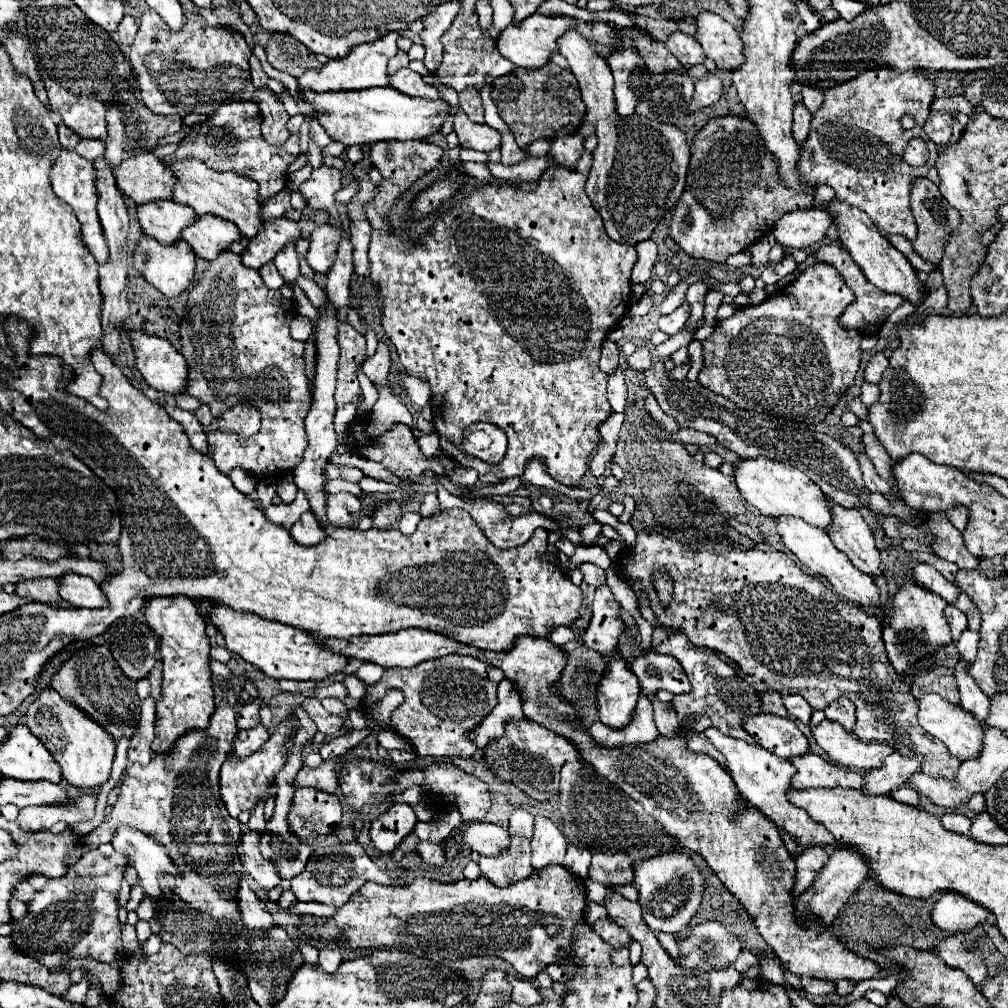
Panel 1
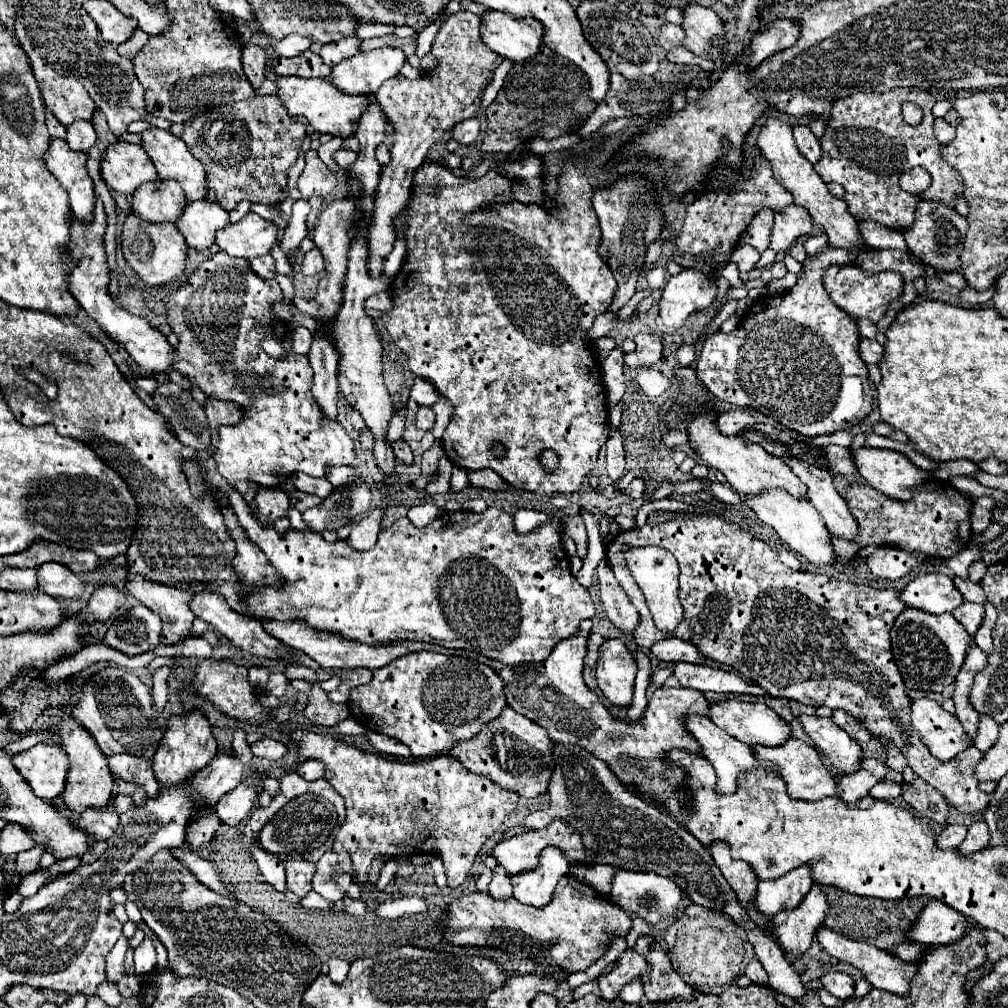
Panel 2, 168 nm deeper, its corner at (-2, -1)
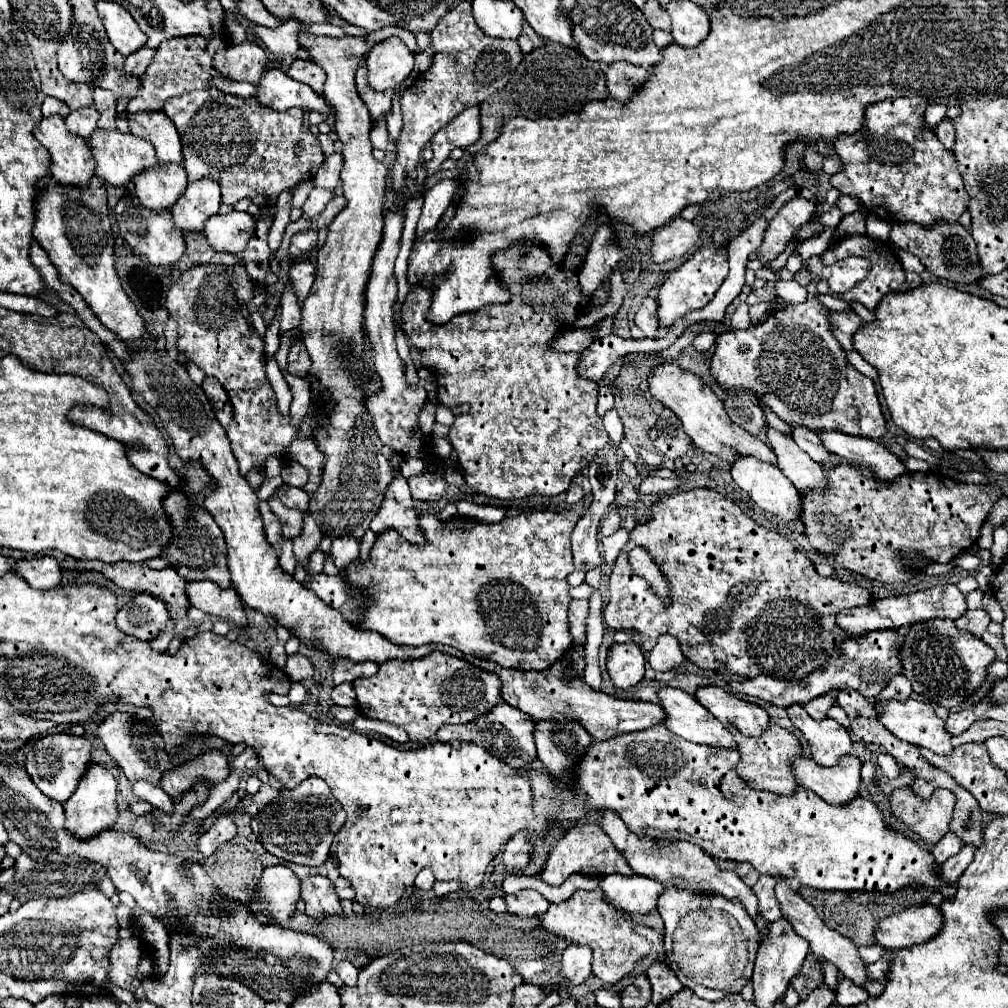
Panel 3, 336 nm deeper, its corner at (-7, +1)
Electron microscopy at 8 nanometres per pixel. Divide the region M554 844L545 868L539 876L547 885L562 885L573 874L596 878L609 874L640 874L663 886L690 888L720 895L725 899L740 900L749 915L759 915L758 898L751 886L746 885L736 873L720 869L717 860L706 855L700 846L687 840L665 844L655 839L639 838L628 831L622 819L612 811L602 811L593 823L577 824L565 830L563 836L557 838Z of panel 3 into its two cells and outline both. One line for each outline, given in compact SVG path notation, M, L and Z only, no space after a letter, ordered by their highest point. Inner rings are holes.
M602 811L596 817L604 833L608 835L617 851L626 858L626 862L633 869L634 874L644 875L663 886L673 885L681 889L690 888L695 891L720 895L725 899L737 899L742 902L747 913L758 916L758 898L751 886L746 885L740 877L732 871L724 871L717 865L715 858L704 853L700 846L687 840L672 842L671 844L659 843L655 839L639 838L628 831L622 819L614 812Z
M598 822L577 824L571 829L565 830L563 836L555 840L553 850L548 856L545 868L541 871L539 878L547 885L559 886L573 874L581 874L590 877L601 878L604 875L620 874L629 876L634 874L626 858L604 833Z

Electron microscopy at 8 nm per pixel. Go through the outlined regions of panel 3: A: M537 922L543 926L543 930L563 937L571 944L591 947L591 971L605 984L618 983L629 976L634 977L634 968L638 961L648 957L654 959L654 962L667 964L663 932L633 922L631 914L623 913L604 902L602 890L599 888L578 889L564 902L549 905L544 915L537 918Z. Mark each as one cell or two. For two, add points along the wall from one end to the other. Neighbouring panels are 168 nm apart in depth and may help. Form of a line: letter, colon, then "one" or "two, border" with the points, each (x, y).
A: one

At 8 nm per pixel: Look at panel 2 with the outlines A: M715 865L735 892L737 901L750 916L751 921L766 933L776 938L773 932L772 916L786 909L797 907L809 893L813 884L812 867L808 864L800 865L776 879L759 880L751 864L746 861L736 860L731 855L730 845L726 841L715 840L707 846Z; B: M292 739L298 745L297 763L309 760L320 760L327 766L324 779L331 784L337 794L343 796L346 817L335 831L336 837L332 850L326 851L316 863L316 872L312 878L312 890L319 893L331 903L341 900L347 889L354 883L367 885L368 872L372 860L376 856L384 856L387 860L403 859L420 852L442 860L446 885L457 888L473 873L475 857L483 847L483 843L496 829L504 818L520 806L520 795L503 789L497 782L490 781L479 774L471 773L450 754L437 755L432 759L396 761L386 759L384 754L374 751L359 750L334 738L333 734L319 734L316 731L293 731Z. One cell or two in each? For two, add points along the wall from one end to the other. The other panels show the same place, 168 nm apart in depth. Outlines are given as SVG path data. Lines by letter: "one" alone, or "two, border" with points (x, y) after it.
A: two, border (760, 880), (755, 889), (755, 904), (760, 911), (771, 916)
B: two, border (332, 850), (347, 851), (349, 853), (353, 877), (356, 882)

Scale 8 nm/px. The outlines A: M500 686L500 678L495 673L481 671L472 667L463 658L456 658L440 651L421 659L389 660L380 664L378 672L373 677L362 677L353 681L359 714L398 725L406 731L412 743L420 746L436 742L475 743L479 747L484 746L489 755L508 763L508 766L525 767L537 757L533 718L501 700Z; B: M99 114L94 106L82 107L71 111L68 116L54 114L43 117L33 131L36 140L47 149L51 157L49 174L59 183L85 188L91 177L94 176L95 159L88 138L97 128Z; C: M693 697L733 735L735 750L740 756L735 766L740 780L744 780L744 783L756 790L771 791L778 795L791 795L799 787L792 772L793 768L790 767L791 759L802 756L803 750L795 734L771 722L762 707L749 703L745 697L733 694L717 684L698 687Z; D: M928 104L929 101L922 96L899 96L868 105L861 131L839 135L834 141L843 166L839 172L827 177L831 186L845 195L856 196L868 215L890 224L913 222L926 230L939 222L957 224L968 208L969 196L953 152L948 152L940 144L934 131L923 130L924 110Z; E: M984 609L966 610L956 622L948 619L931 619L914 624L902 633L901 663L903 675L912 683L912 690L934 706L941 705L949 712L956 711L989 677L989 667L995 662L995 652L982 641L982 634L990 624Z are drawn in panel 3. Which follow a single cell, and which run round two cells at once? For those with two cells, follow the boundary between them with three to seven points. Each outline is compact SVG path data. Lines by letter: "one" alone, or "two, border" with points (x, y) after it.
A: two, border (501, 700), (469, 722), (442, 725), (435, 732), (435, 737), (438, 741)
B: two, border (65, 117), (64, 122), (67, 127), (74, 134), (86, 140)
C: two, border (770, 721), (762, 732), (757, 735), (745, 734), (731, 723), (724, 725)
D: one
E: two, border (955, 622), (954, 624), (958, 629), (980, 638)

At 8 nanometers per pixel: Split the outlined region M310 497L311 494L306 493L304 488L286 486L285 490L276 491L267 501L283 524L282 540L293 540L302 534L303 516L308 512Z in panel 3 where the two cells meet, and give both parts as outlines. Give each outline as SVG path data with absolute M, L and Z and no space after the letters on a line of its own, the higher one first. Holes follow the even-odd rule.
M286 486L285 490L276 491L276 494L286 507L308 512L311 494L306 493L304 488Z
M273 494L268 505L272 508L272 512L283 524L282 527L282 540L293 540L302 534L303 530L303 516L305 511L297 510L296 508L289 508L281 504L277 494Z

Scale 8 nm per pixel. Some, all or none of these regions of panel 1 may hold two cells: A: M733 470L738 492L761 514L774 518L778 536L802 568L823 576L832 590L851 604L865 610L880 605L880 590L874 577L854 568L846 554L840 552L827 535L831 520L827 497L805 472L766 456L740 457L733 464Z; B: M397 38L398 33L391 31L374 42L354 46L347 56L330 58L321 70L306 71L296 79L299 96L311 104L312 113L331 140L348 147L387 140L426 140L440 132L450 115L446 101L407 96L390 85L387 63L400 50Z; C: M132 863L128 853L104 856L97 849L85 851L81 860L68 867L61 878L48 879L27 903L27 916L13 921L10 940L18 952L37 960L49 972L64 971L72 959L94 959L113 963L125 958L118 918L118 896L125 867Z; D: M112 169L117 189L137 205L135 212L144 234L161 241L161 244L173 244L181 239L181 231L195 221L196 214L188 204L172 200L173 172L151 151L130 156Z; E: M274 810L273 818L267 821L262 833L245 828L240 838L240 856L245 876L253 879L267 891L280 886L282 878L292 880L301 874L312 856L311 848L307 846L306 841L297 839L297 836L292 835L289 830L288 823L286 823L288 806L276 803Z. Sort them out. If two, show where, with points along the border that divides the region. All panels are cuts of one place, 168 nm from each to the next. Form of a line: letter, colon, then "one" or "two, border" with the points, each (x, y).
A: two, border (774, 519), (778, 516), (791, 515), (804, 519), (825, 531)
B: two, border (298, 85), (310, 87), (314, 91), (345, 91), (389, 85)
C: one
D: two, border (171, 199), (154, 199), (137, 205)
E: two, border (261, 833), (259, 838), (260, 852), (275, 866), (282, 877)

